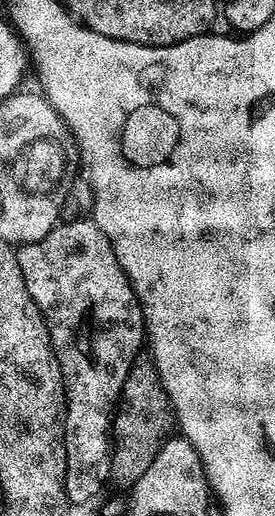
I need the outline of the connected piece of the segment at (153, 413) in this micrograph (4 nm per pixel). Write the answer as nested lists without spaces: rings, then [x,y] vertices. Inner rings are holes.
[[[144,360],[137,361],[130,370],[130,376],[126,378],[124,393],[112,420],[110,437],[113,475],[121,474],[122,477],[129,478],[129,483],[136,483],[154,464],[165,439],[173,437],[173,434],[174,415],[166,396],[166,388],[162,388],[162,380],[155,366]]]

